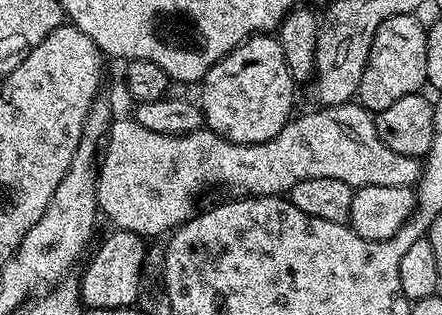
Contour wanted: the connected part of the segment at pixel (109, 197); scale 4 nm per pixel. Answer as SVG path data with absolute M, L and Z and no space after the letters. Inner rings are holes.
M357 102L330 104L316 110L318 112L290 119L283 130L275 134L275 138L258 144L232 144L230 140L224 140L204 126L186 136L168 136L147 130L147 126L143 126L135 118L114 119L105 133L103 151L97 166L97 206L100 215L104 219L106 216L113 223L114 229L134 232L142 238L164 237L194 215L193 203L196 202L197 195L208 188L226 188L229 194L244 198L287 194L307 178L339 178L339 182L347 182L355 190L363 186L413 188L416 185L421 177L422 161L416 156L395 154L395 150L391 150L391 146L387 146L383 138L379 138L374 113Z

